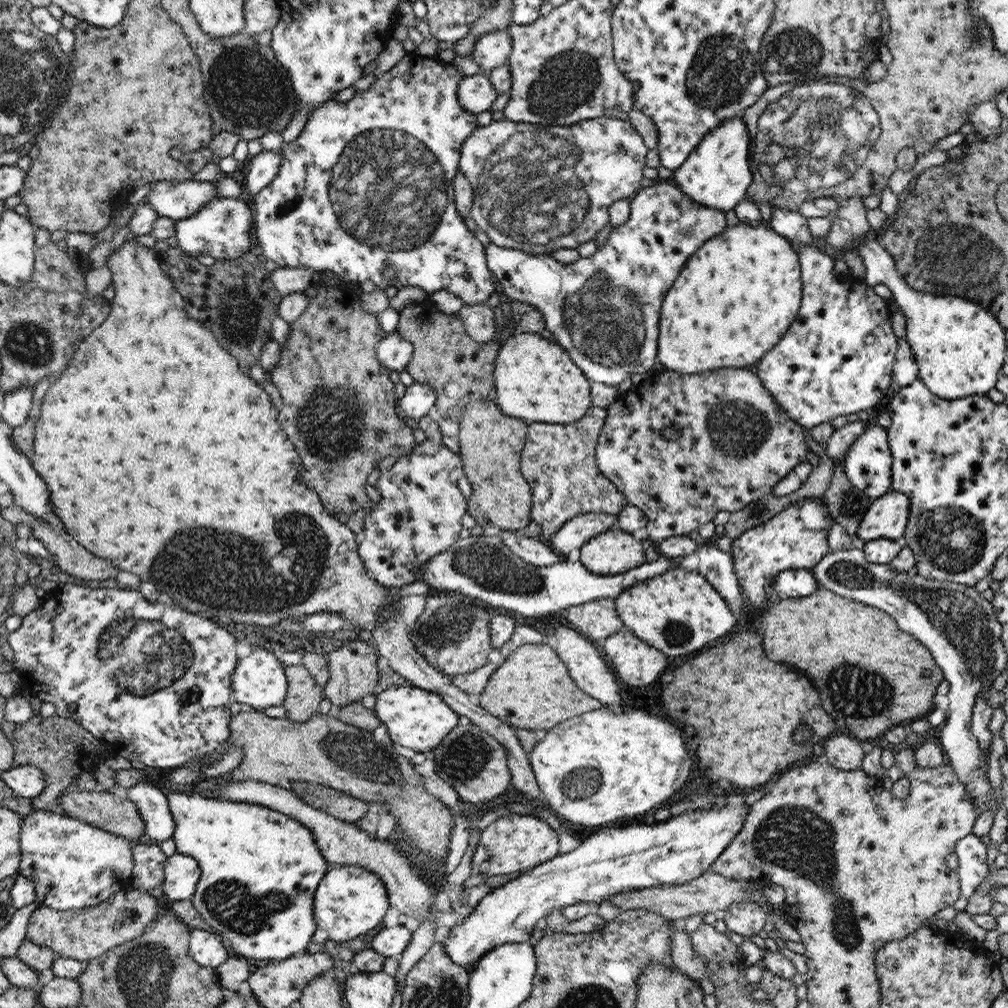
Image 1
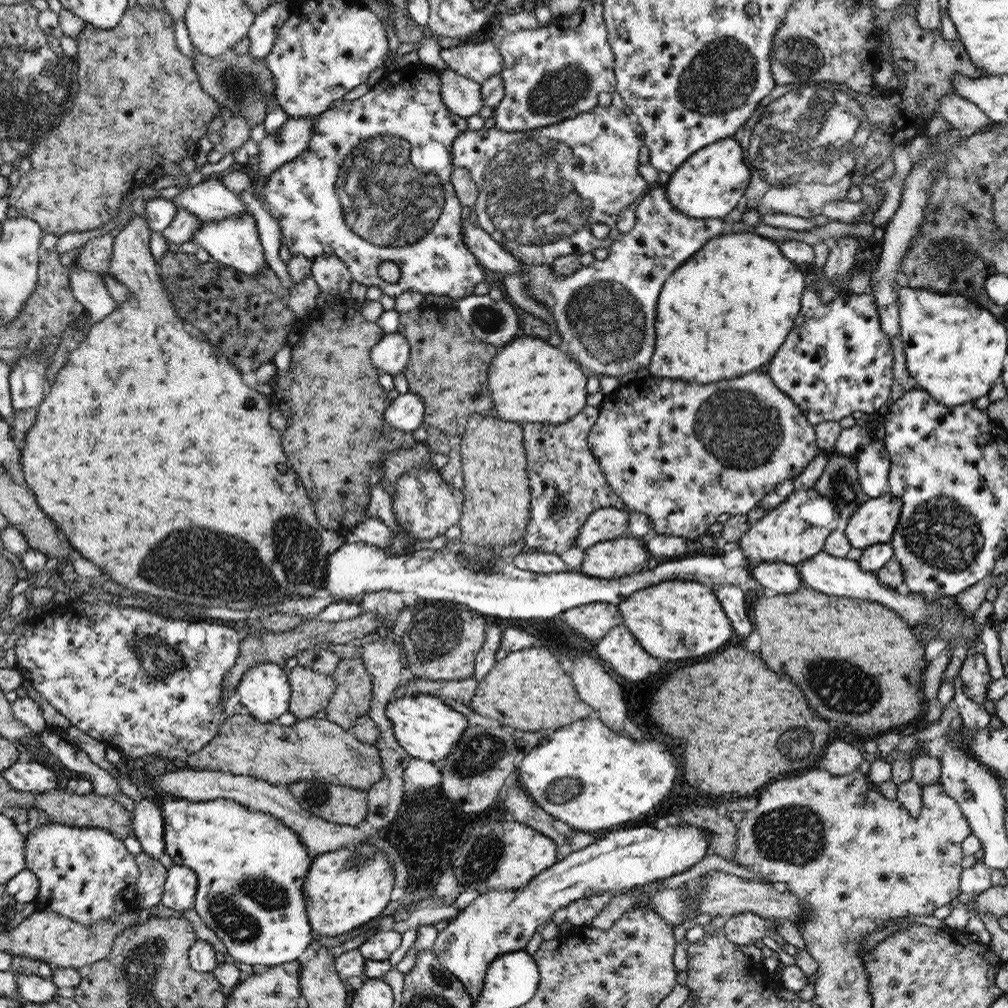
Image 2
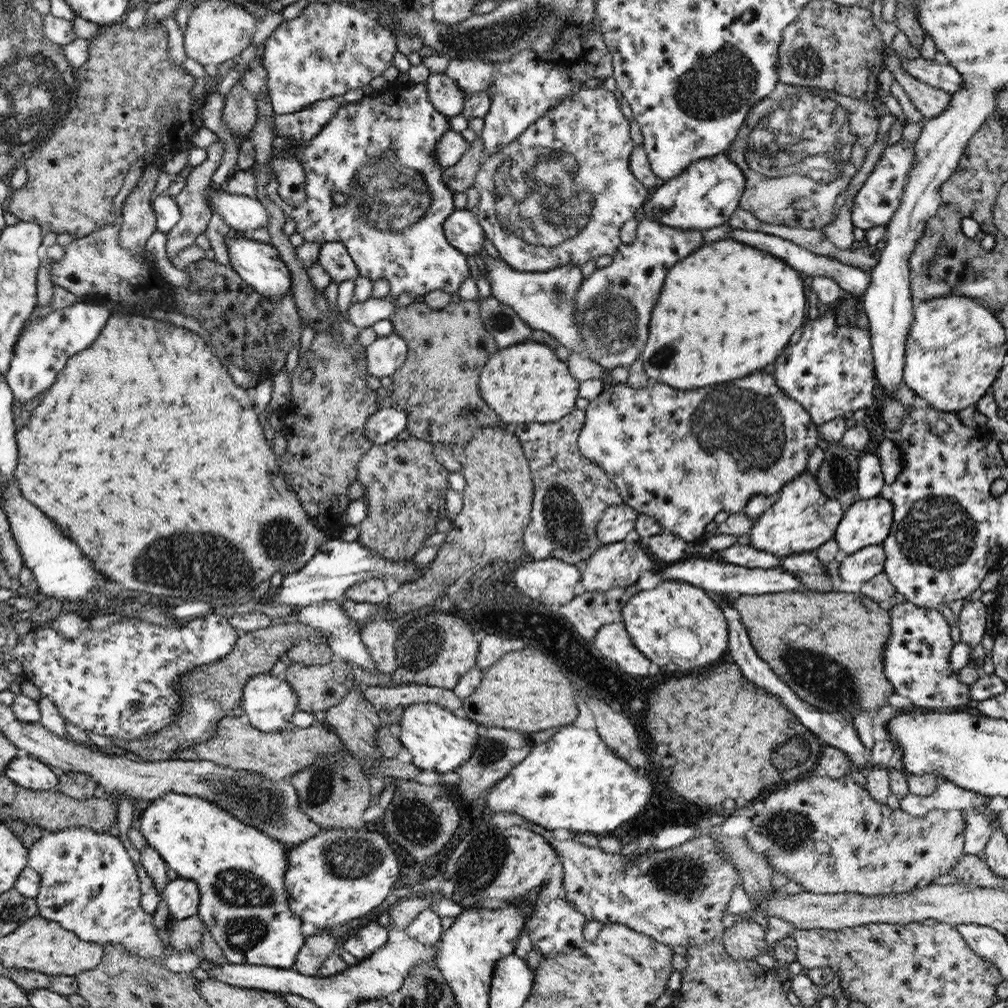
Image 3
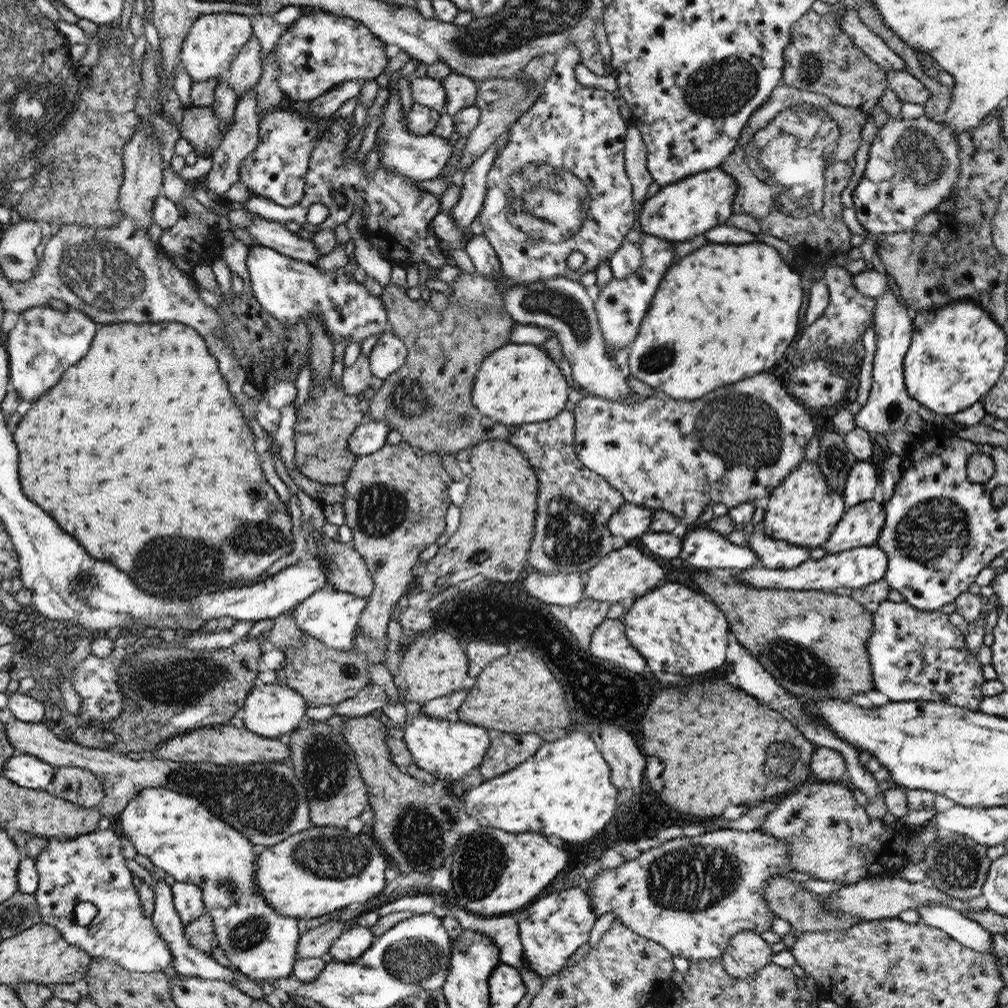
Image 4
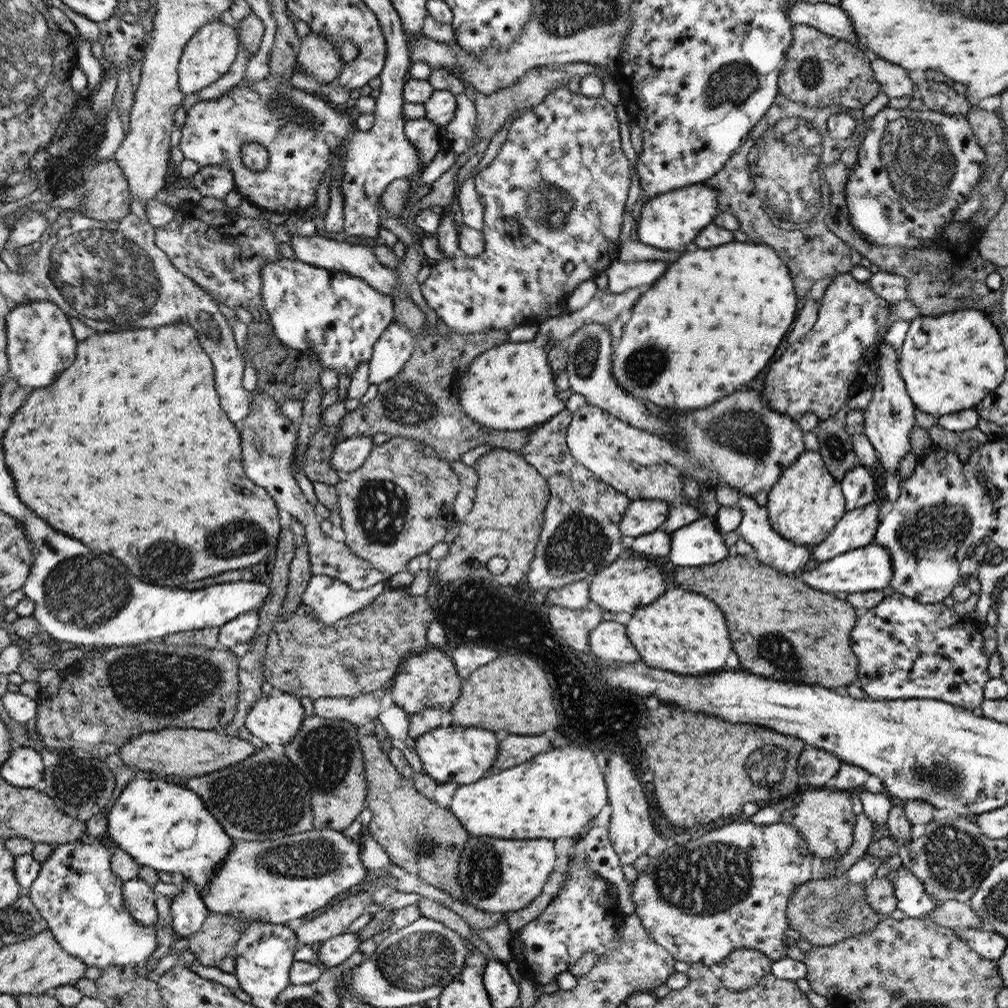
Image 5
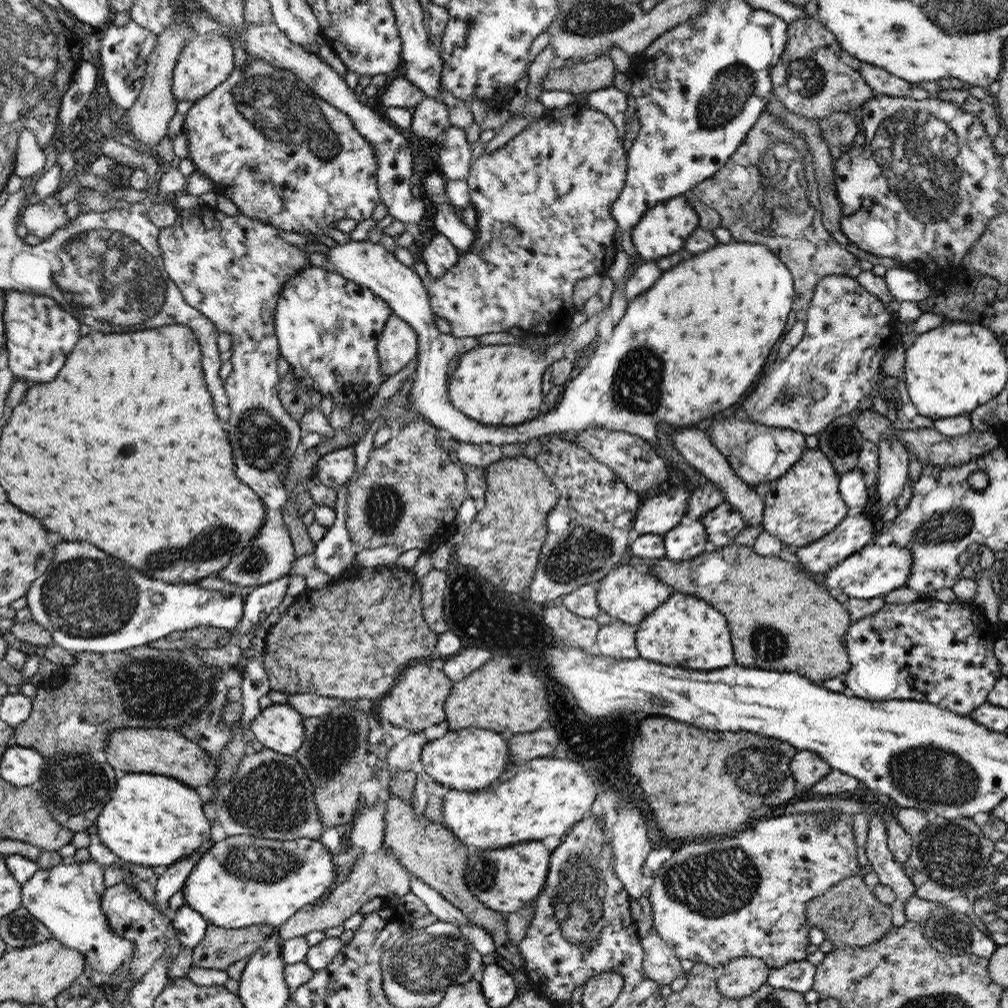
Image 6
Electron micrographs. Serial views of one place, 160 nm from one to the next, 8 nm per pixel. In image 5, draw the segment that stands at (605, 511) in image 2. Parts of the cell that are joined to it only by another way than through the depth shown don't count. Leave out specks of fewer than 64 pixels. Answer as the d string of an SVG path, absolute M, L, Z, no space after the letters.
M661 500L631 501L631 505L626 509L626 514L621 518L619 529L623 536L631 536L636 539L639 536L661 530L664 521L669 515L669 504Z

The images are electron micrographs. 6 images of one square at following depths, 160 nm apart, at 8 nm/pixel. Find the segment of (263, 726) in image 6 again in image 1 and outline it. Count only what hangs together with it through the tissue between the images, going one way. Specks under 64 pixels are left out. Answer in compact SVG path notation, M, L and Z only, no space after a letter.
M253 647L252 653L240 659L232 677L236 702L249 704L257 711L284 704L286 677L282 664L264 647Z

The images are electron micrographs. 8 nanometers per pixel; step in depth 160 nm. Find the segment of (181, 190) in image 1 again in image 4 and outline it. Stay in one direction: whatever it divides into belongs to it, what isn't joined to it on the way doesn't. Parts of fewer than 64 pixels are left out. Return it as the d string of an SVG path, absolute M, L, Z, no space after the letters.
M252 213L252 223L247 230L258 244L272 247L272 250L281 251L302 263L314 264L324 255L312 240L288 231L283 222L262 218L259 214Z

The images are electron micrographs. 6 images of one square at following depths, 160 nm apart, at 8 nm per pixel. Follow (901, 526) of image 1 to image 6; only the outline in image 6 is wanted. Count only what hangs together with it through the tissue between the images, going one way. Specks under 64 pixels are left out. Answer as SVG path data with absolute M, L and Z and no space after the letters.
M859 512L847 517L823 538L795 549L795 554L809 574L826 573L839 562L871 544L875 538L872 521Z

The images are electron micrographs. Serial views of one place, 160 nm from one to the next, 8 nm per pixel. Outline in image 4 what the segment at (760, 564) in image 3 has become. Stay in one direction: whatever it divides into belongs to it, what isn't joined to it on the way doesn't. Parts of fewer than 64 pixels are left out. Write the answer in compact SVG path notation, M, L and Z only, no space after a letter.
M710 528L688 530L678 558L701 570L732 568L739 572L760 565L759 556L750 546L736 546Z

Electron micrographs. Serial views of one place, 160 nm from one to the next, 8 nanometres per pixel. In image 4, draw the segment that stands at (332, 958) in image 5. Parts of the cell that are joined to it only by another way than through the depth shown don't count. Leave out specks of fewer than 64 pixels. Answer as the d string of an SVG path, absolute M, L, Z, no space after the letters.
M358 925L344 931L333 942L329 954L336 962L355 961L372 946L374 939L371 927Z

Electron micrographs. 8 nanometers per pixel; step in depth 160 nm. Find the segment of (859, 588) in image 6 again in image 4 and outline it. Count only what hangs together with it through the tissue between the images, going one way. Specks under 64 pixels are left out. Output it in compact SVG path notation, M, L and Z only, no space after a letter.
M877 545L870 547L858 547L852 550L842 551L836 554L827 554L820 560L808 559L800 566L791 569L774 569L764 566L754 566L734 573L741 583L758 587L759 589L780 589L780 590L817 590L824 588L852 588L858 589L878 582L884 578L887 571L888 557L886 553Z

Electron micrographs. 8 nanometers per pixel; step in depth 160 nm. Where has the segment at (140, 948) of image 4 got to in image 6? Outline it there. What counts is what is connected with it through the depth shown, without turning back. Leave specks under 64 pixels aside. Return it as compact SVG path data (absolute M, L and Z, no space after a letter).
M73 857L64 858L63 862L52 868L39 868L28 882L23 883L23 907L48 927L54 939L87 956L87 962L93 971L112 974L133 955L135 944L110 930L108 919L100 908L100 901L107 890L104 887L103 870L103 865L92 858L86 863L74 863Z

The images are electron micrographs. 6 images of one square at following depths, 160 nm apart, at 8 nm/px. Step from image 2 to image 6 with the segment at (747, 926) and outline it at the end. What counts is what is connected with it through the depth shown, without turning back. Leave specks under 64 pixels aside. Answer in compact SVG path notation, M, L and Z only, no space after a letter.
M742 956L719 969L717 987L726 998L742 999L767 984L771 969L760 958Z

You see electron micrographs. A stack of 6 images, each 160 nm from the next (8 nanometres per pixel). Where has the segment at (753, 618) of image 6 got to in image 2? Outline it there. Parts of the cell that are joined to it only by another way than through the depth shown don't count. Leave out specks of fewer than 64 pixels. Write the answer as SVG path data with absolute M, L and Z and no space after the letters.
M802 586L790 594L770 593L760 597L754 602L753 611L755 628L762 638L762 660L770 670L788 674L820 717L853 727L858 734L873 736L880 730L910 722L922 710L923 699L918 697L918 690L922 684L920 675L928 666L925 647L912 626L903 622L890 607L879 602L828 596Z

